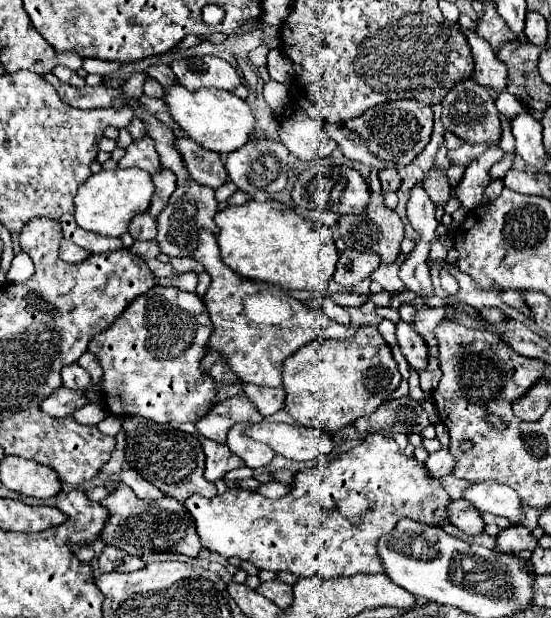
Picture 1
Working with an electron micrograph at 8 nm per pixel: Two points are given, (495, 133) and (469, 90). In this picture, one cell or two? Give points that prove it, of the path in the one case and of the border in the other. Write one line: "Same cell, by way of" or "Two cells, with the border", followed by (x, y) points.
Same cell, by way of (472, 114)

